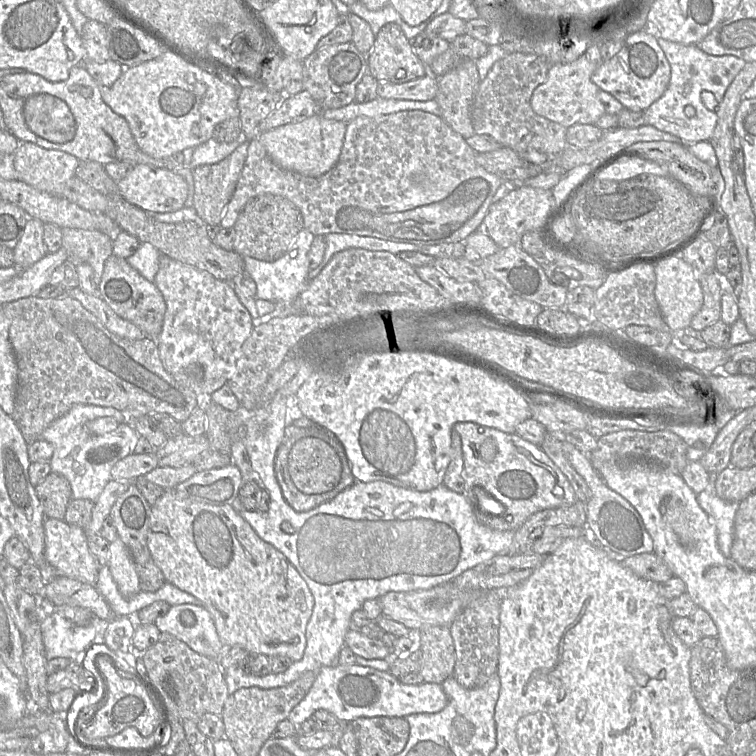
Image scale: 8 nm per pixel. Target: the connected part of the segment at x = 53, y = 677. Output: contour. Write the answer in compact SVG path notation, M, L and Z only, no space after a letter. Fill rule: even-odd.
M74 662L69 667L48 675L46 688L49 694L63 689L72 689L76 694L90 692L95 688L95 679L80 662Z

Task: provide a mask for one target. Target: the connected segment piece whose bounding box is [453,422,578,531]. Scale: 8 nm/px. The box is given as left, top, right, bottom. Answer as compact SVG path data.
M456 422L453 429L461 438L466 497L473 486L476 494L479 492L503 505L500 515L487 512L483 519L485 526L497 531L516 531L534 513L567 507L578 500L566 476L540 446L516 433L505 433L473 422Z

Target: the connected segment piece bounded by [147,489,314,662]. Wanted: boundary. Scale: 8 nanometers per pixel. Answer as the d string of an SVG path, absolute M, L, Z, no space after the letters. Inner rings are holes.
M174 489L164 490L151 506L147 545L165 581L202 602L226 648L240 646L249 655L284 656L293 662L301 660L314 598L294 566L280 551L263 541L232 505L209 505L180 497Z

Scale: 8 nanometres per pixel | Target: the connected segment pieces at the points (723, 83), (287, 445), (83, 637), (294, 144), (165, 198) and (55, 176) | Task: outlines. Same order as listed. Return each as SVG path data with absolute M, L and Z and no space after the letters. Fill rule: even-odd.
M662 37L657 38L657 42L669 62L671 77L665 93L645 110L647 125L680 138L684 144L709 141L717 125L719 105L728 87L747 62L732 55L709 55L697 45L684 45ZM703 91L713 93L717 101L714 110L704 105L701 98Z
M312 421L312 427L288 424L279 446L274 472L285 501L296 512L307 512L332 500L355 482L344 448L334 434Z
M43 607L41 633L46 660L48 661L54 658L62 657L79 661L80 657L85 653L85 651L101 638L104 623L107 622L109 621L100 621L95 617L88 625L78 626L60 615L55 610L48 610L47 607Z
M320 114L301 122L289 123L266 131L258 140L266 149L272 161L281 168L305 176L319 177L337 163L345 137L347 123L325 119Z
M139 164L117 183L119 194L147 213L181 210L188 197L188 185L174 171Z
M20 142L14 153L18 180L55 196L63 196L63 185L75 176L79 160L64 151Z

